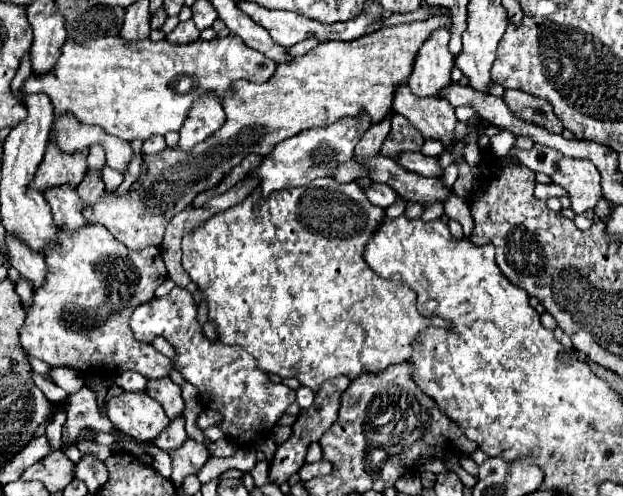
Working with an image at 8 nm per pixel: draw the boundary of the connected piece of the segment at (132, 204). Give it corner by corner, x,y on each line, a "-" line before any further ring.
430,16
428,20
422,20
422,22
388,26
352,42
334,42
334,40
322,42
310,52
306,52
304,56
298,56
288,64
278,64
274,76
264,84
238,80
236,92
232,92
232,96
224,96
222,100
226,122
218,132
214,132
208,140
200,142
196,148
188,152
180,148
164,148
160,154
144,154
140,180
136,180
130,186
134,190
128,190
122,196
114,196
112,192
106,192
104,196
100,196
96,204
84,206
84,218
88,222
98,222
104,228
108,228
112,236
120,240
122,244
126,244
128,248
140,250
144,246
160,246
168,220
172,220
172,216
176,216
178,212
186,210
188,204
192,204
192,200
200,192
214,190
224,180
224,176
236,164
244,160
244,156
248,154
266,156
282,140
292,138
298,132
312,128
312,126
330,126
344,116
356,118
360,116
362,108
368,112
372,122
380,122
382,118
386,118
386,114
392,114
394,90
400,82
406,82
408,76
412,74
412,64
414,64
414,56
418,48
436,28
450,26
450,24
452,24
450,16

